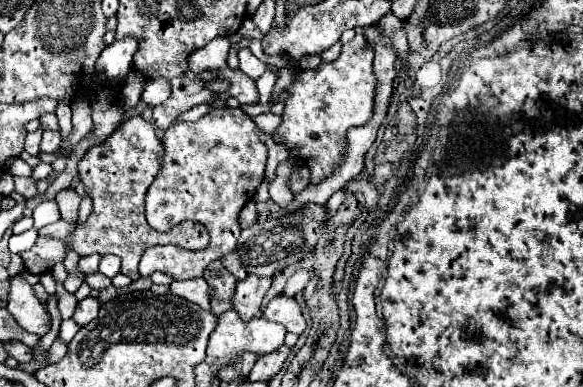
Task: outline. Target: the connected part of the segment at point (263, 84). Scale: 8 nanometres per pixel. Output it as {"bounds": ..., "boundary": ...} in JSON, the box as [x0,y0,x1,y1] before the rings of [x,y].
{"bounds":[257,65,277,103],"boundary":[[[267,65],[267,73],[263,73],[259,79],[257,79],[257,89],[259,89],[259,103],[269,103],[269,97],[271,97],[271,89],[277,81],[277,75],[275,75],[275,65]]]}

